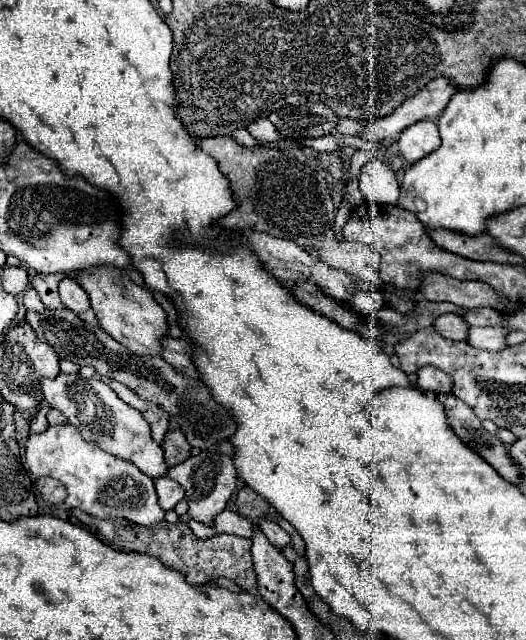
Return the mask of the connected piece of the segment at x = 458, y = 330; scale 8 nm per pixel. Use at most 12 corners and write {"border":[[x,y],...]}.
{"border":[[441,314],[433,328],[443,338],[465,340],[467,322],[459,314]]}

